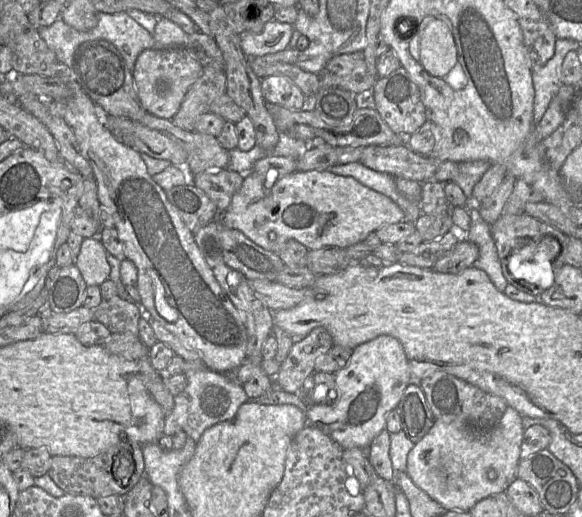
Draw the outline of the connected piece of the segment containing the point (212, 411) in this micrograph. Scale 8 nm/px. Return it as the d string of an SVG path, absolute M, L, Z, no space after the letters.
M185 361L183 375L187 379L187 386L181 394L174 397L174 409L165 419L164 436L173 437L175 433L182 430L188 437L198 442L206 429L233 419L241 405L250 401L242 385L227 374L210 369L199 369L195 364Z

